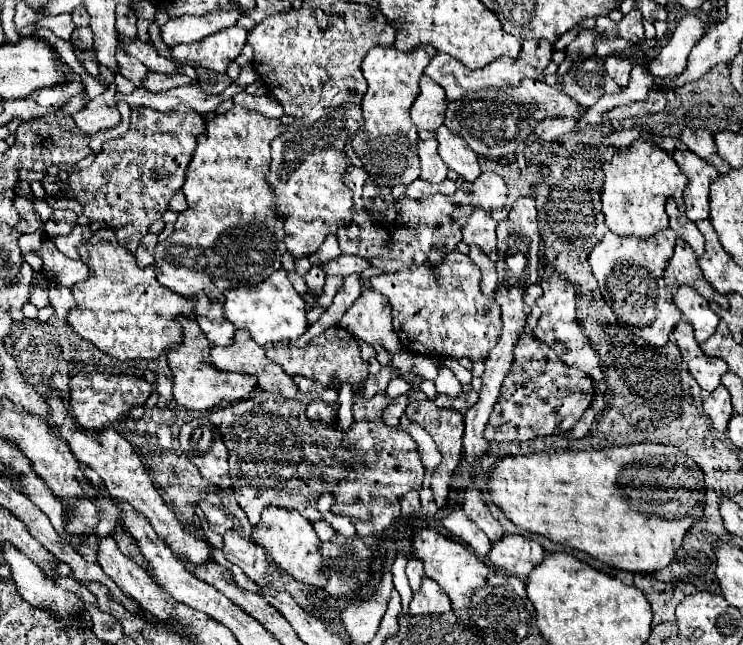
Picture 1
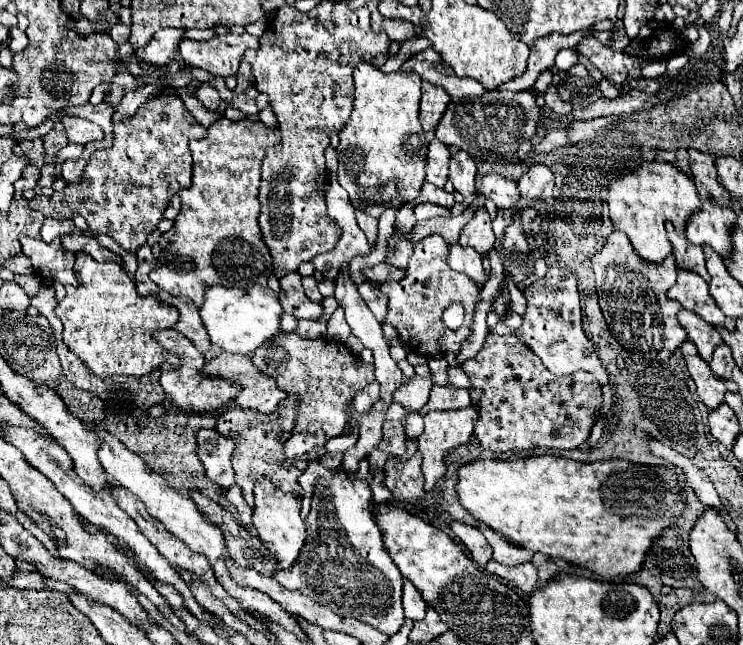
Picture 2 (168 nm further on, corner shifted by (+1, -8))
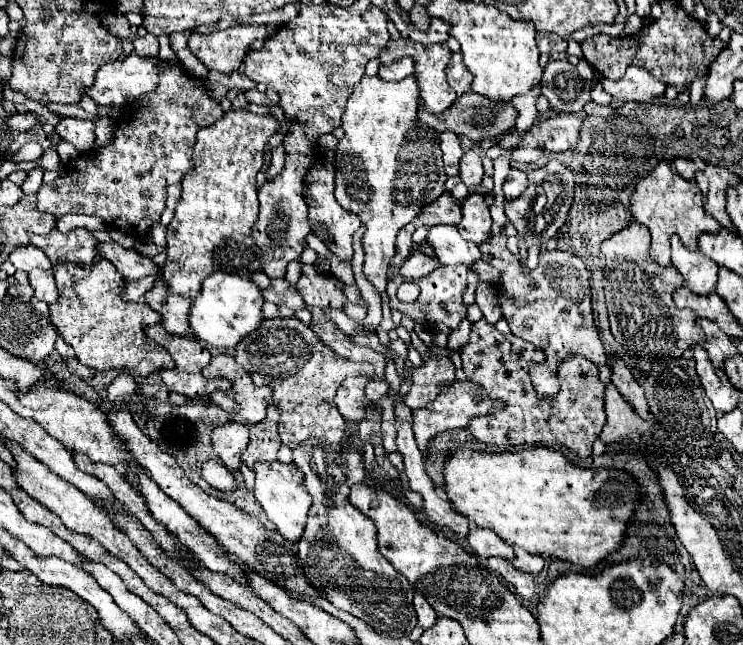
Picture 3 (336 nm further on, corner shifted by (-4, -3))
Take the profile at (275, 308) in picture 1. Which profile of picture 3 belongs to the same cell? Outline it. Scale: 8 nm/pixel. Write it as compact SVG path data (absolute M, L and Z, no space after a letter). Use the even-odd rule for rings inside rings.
M213 273L203 281L201 295L197 295L191 301L189 327L193 329L193 335L197 339L219 349L231 349L241 341L241 337L245 337L261 325L261 307L263 297L261 289L255 283L231 273Z

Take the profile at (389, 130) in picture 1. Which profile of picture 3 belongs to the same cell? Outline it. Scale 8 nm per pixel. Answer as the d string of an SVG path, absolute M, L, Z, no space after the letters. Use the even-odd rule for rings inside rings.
M415 75L395 83L363 77L353 87L343 113L345 137L339 141L335 155L335 197L365 225L361 239L365 251L363 271L379 293L387 287L387 269L395 255L393 241L399 229L411 223L423 205L445 191L447 175L439 139L435 139L435 131L419 121L417 107L419 87Z

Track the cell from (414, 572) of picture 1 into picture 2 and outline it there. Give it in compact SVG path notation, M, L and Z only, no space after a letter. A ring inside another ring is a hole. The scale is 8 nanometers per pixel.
M404 580L404 594L402 594L402 602L404 602L404 612L406 618L410 620L422 620L424 612L426 612L426 602L422 600L420 592Z

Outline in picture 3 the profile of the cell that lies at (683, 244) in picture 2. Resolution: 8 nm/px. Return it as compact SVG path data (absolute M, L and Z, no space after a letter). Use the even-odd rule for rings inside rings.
M677 235L671 237L671 263L685 277L685 285L697 295L709 295L717 285L717 265L699 249L689 251Z

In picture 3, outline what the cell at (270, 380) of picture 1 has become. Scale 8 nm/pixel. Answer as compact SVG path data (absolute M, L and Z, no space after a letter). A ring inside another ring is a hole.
M217 355L203 369L205 377L225 377L233 383L227 391L215 391L209 395L211 403L219 405L229 415L241 415L249 425L265 419L265 409L271 401L269 387L255 387L249 373L233 361L231 355Z

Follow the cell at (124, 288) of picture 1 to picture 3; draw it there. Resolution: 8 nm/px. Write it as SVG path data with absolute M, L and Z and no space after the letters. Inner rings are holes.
M95 257L91 265L73 265L73 263L57 263L53 269L53 277L57 283L57 291L59 291L59 299L55 303L49 305L49 321L51 325L59 331L59 335L65 339L67 345L71 345L75 349L77 359L91 367L91 369L99 369L99 371L121 371L121 373L135 373L141 377L147 377L151 373L155 373L157 369L171 369L173 367L173 359L167 359L167 353L155 345L149 337L145 337L145 327L159 323L161 317L157 317L157 313L153 309L149 309L149 305L145 303L125 303L121 301L121 291L125 285L123 275L113 267L111 261L103 259L103 257Z

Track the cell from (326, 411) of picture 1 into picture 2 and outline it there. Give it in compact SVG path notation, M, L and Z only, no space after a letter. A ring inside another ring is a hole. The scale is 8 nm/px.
M294 332L278 334L252 354L252 362L276 378L284 392L298 392L300 406L294 426L294 436L286 442L286 458L296 460L316 446L324 446L330 438L340 436L346 428L346 412L358 390L374 380L374 366L364 364L344 342L336 338L300 338Z

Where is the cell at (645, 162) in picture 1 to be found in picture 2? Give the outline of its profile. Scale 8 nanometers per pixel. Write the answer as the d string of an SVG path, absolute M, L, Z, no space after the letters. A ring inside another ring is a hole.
M644 162L636 172L622 174L612 182L608 190L610 220L616 230L624 232L632 242L638 256L648 262L662 262L672 250L664 224L670 220L678 234L684 234L686 218L700 210L700 196L694 190L694 182L682 170L670 162Z

